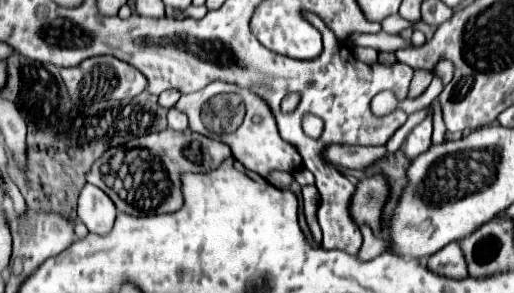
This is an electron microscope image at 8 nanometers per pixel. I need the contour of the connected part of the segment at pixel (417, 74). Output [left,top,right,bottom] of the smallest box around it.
[410,71,432,97]

